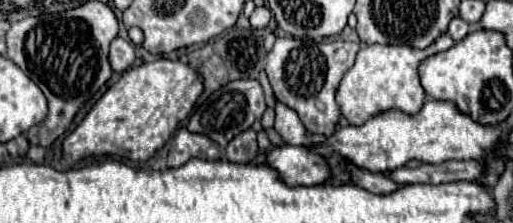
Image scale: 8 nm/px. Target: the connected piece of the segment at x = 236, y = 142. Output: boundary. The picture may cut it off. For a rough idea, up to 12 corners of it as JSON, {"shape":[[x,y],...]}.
{"shape":[[254,129],[236,135],[226,147],[232,163],[258,155]]}

